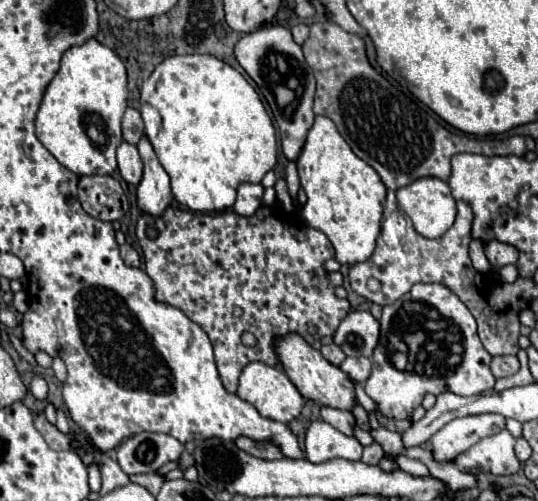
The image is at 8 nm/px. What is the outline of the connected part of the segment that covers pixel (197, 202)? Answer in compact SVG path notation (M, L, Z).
M190 54L162 60L142 84L140 114L146 126L144 132L152 142L162 168L170 176L174 198L194 212L230 210L238 186L242 182L258 184L276 164L276 132L260 96L238 70L214 56Z

